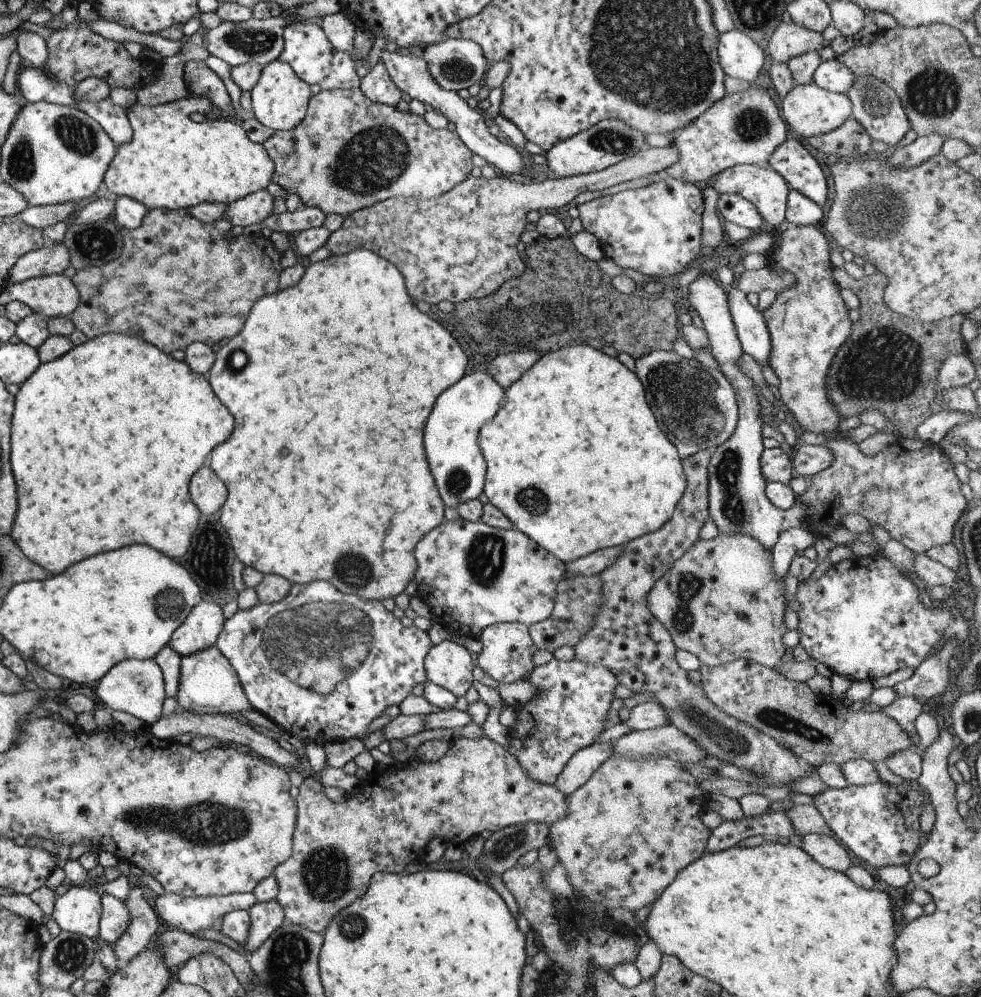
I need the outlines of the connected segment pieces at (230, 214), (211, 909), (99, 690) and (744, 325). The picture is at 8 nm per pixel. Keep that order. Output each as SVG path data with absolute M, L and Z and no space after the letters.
M267 189L256 190L226 206L223 218L232 226L263 223L272 214L273 197Z
M233 892L212 897L184 897L175 893L163 893L153 896L153 905L161 920L165 920L169 926L192 935L197 930L204 928L217 928L219 919L225 913L232 910L248 910L257 903L252 892Z
M125 659L114 664L98 680L94 691L95 696L105 704L106 709L127 712L142 720L149 728L162 715L162 704L166 699L163 693L161 669L153 659Z
M734 284L726 288L725 294L742 352L752 356L759 366L767 365L770 336L762 314Z

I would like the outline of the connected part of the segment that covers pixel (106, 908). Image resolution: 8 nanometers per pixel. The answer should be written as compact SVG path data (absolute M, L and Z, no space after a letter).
M112 895L100 898L100 919L98 922L98 936L113 946L118 936L125 930L129 915L122 901Z

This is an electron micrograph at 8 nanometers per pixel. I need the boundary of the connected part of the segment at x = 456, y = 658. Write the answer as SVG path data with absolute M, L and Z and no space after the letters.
M449 639L431 645L424 656L427 682L446 688L456 697L464 695L471 685L474 664L471 662L470 649Z

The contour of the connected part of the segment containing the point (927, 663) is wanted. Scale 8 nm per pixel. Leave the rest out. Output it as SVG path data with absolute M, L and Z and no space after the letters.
M955 639L943 645L940 651L931 657L923 659L913 674L906 680L895 683L892 687L897 697L933 697L938 699L947 684L949 684L949 668L947 662L952 657L951 652L957 646Z

